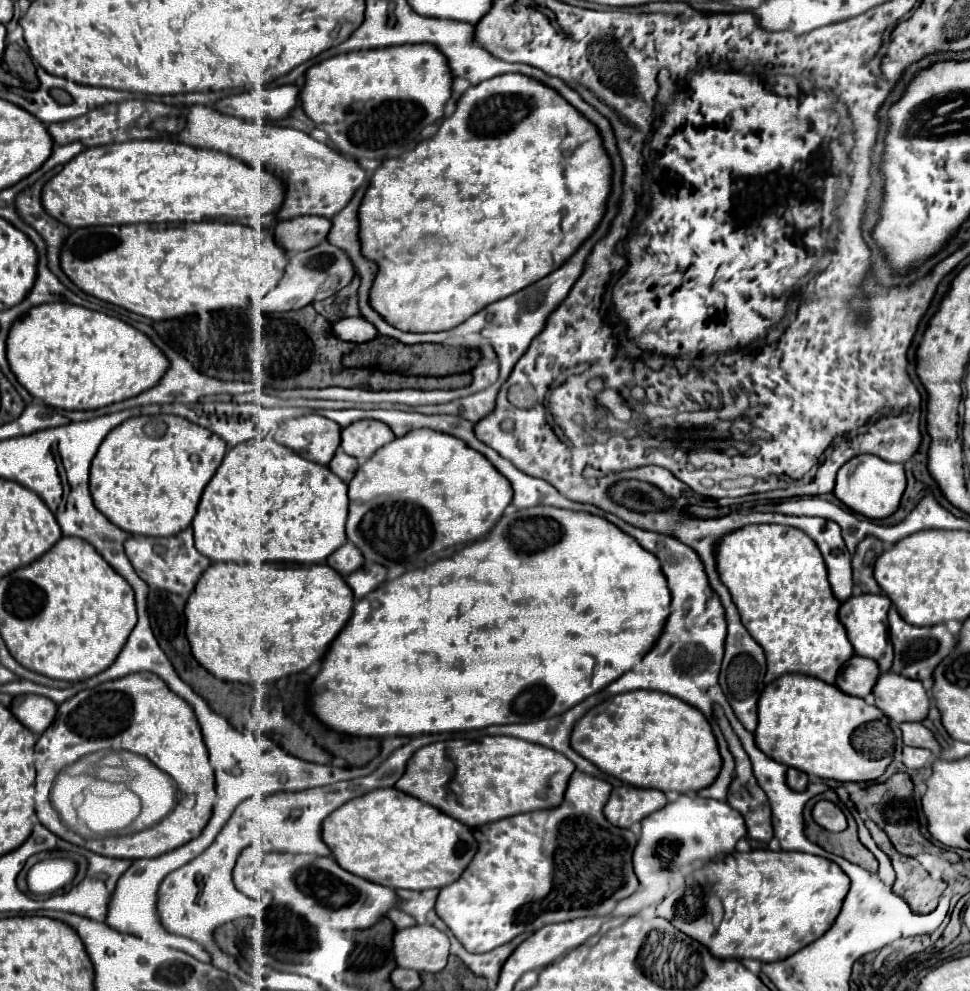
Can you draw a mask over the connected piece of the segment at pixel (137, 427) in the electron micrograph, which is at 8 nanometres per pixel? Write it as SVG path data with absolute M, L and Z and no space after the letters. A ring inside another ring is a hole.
M160 413L120 423L100 443L90 465L94 505L132 535L170 537L190 527L200 495L222 463L226 443L188 419Z

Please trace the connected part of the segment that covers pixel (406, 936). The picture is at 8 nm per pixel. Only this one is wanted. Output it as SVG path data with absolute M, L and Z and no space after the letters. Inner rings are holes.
M414 925L392 935L392 951L398 967L436 973L446 967L450 939L432 925Z

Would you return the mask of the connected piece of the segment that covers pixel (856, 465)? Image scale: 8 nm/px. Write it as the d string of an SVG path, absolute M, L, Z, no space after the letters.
M856 455L840 467L834 495L854 513L860 513L868 519L884 519L898 509L904 487L906 477L904 467L900 463L888 463L876 455Z

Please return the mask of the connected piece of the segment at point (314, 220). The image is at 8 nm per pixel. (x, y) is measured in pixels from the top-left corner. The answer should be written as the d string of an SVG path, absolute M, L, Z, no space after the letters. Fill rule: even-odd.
M308 215L290 221L276 221L274 239L288 253L306 251L316 247L328 235L328 219L320 219L318 215Z

